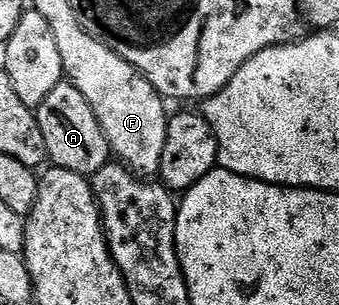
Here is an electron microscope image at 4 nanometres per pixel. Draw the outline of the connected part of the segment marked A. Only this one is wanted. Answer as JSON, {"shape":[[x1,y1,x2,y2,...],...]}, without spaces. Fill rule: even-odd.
{"shape":[[60,82,58,88,54,88,54,92,46,96,46,100,42,100,35,116,42,128,45,155,55,165,70,172,91,176,109,162,108,141,98,124,98,116,94,116,94,108,86,100,86,96,82,96,82,92,72,86,71,82]]}

